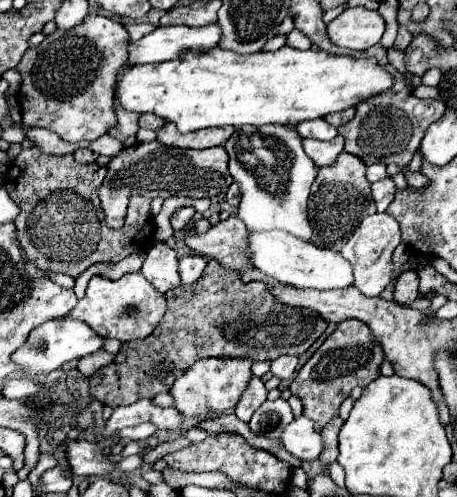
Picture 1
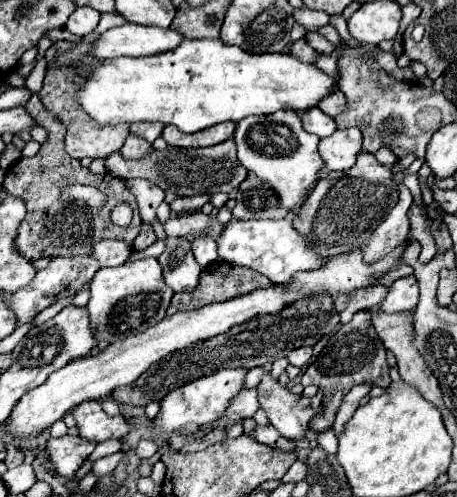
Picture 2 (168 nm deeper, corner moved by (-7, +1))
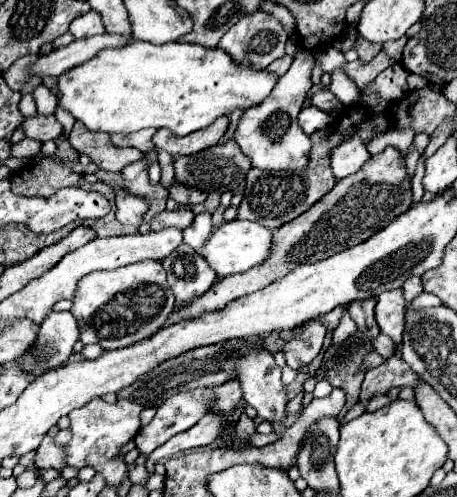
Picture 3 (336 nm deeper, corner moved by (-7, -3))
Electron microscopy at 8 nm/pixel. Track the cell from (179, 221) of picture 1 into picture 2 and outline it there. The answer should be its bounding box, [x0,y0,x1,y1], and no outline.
[170,195,208,215]

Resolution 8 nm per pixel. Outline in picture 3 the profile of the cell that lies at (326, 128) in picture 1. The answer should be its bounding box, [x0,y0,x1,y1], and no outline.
[298,107,332,135]

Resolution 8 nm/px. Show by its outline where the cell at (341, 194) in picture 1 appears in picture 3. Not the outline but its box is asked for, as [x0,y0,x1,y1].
[164,147,412,327]

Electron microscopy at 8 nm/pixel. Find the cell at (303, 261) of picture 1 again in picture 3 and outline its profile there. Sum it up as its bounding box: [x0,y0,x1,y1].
[202,219,272,277]

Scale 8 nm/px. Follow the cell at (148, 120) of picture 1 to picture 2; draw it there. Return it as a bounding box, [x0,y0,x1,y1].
[130,121,164,143]

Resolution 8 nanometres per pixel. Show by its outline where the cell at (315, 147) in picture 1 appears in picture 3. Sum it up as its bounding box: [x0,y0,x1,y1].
[332,135,370,179]

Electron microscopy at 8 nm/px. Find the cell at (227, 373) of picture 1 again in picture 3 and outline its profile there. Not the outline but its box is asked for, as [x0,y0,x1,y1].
[134,387,214,455]

